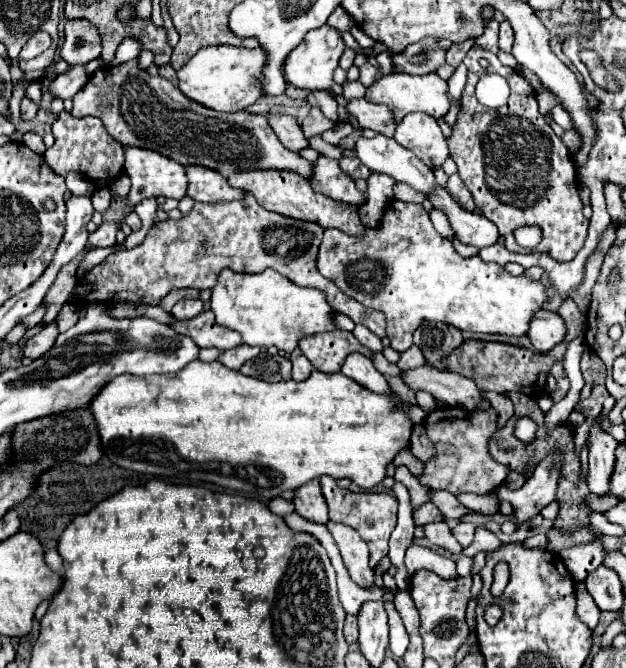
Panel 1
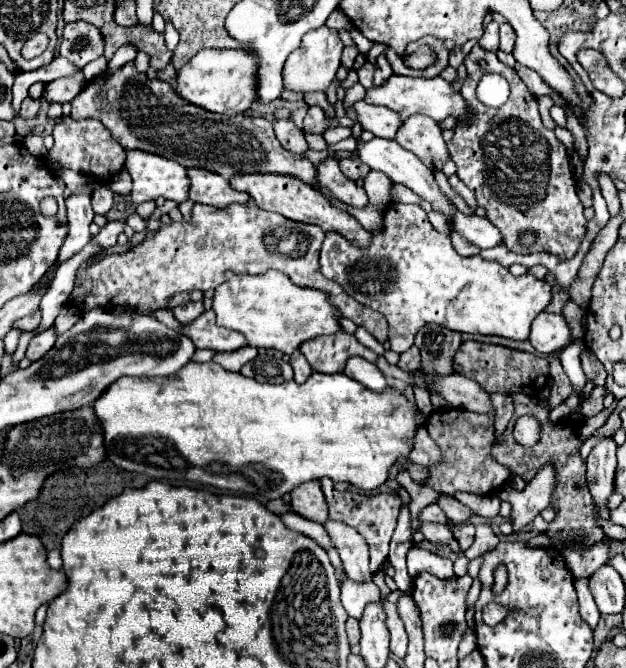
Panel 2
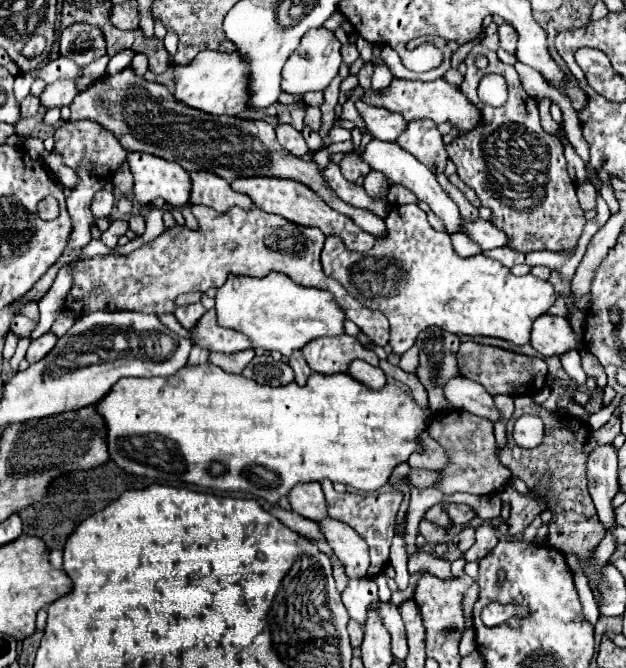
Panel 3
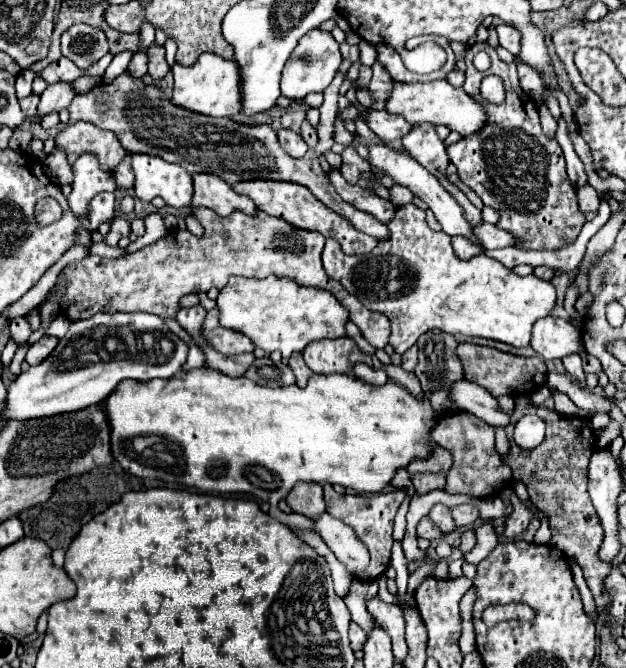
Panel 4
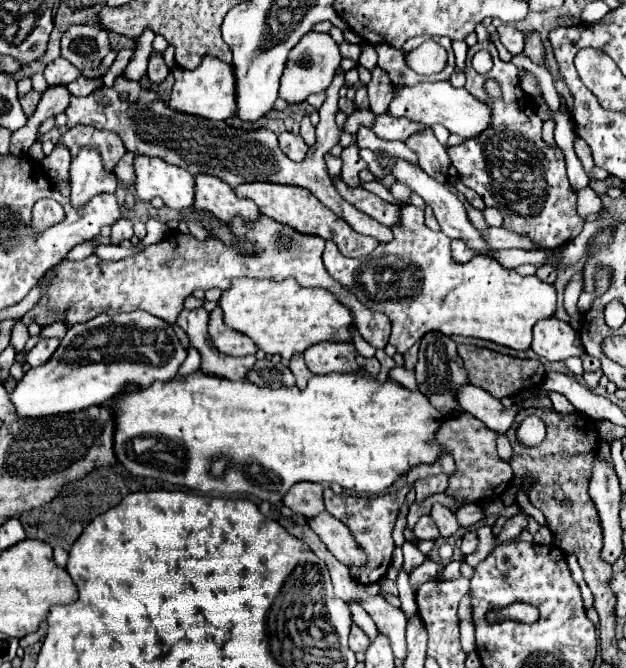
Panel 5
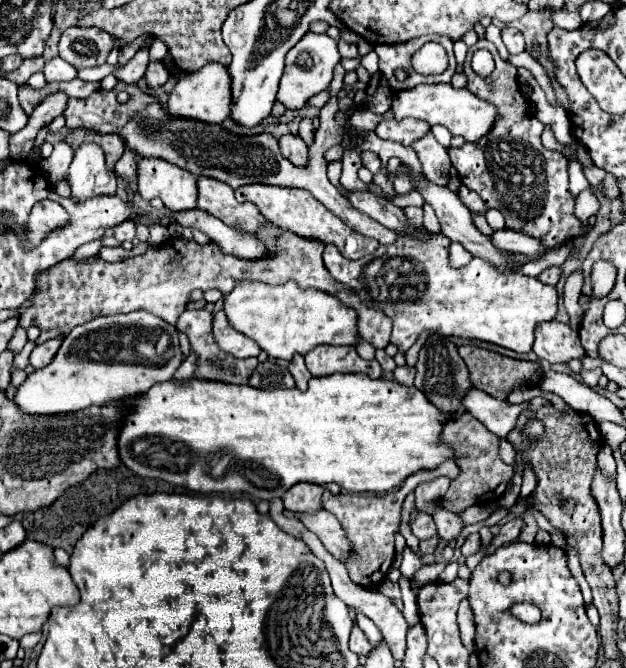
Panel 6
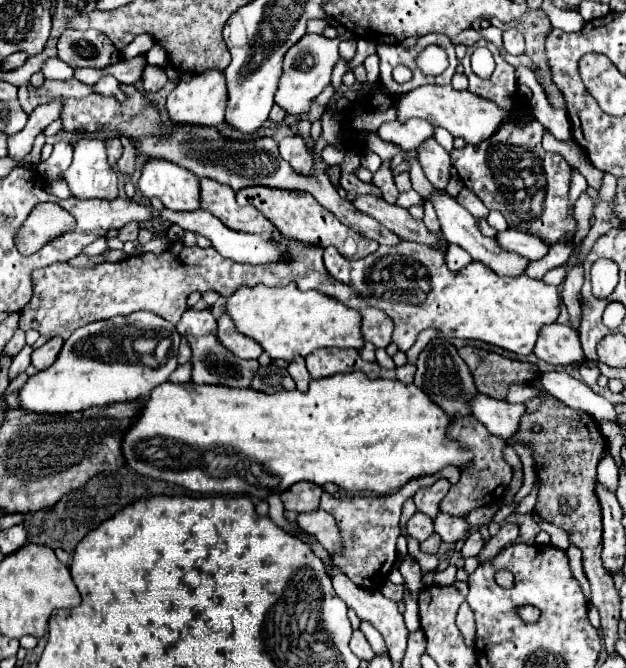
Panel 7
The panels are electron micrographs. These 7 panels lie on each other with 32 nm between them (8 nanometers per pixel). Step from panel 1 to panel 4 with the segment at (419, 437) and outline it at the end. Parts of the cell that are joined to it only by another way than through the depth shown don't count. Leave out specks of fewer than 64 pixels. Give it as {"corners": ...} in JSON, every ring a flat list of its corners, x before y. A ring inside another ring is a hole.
{"corners":[[430,446,430,456,424,460,412,460,410,474,414,472,446,472,452,466,452,456,440,446]]}

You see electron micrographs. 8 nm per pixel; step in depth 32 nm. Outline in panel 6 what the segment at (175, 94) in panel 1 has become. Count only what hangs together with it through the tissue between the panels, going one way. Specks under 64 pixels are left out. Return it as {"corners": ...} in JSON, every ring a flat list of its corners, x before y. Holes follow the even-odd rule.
{"corners":[[338,64,334,70,334,80,330,84,330,98,320,108,320,120,322,122,322,134,316,134,314,144,308,152,308,164,306,168,296,168,290,160,286,160,278,150,278,140,272,134,254,134,254,136,238,136,228,130,224,130,222,124,204,124,200,120,188,120,180,116,172,116,164,106,158,102,156,96,146,94,138,88,138,84,126,84,118,82,114,90,96,90,88,98,70,98,68,106,64,110,66,116,66,128,92,128,96,132,114,132,120,134,122,140,130,150,134,150,138,156,154,156,162,158,166,162,172,162,194,176,210,176,220,182,226,182,232,188,244,186,244,184,274,184,274,186,294,186,304,188,312,192,316,200,320,200,330,212,334,212,342,222,346,222,352,230,358,234,376,238,380,244,392,244,396,240,396,234,388,228,384,228,380,222,372,220,370,216,356,210,340,192,338,188,328,180,326,176,326,160,322,162,322,156,326,150,342,142,344,128,334,120,338,112,338,92,344,86,344,74,346,70],[118,92,128,92,128,100,120,102]]}

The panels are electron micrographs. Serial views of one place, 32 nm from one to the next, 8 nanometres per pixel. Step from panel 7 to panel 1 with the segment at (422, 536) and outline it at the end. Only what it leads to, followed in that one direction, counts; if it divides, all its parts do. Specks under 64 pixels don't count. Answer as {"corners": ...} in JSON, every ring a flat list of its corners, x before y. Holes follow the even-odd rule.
{"corners":[[434,522,434,524,426,524,426,538,430,540,430,544,444,548,444,552,448,554,462,554,462,548,458,544,458,540,452,536,450,528,446,526,446,522]]}

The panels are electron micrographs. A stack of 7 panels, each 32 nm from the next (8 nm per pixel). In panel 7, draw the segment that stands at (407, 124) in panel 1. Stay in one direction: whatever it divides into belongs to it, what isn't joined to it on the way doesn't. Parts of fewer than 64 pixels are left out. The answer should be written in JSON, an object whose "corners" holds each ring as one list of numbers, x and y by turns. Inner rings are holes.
{"corners":[[434,138,424,140,424,144,420,144,416,152,418,152,422,170,426,178,430,180,430,184,436,188,446,188,450,180,450,168,452,168,450,154]]}

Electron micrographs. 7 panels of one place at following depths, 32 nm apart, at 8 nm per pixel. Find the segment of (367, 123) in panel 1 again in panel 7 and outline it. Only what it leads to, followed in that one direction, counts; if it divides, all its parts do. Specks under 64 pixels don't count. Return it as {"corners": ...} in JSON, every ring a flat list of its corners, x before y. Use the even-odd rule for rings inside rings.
{"corners":[[420,118,406,120,406,122,394,120,394,122,384,122,378,128,378,136,386,142,400,144,404,150,416,150,422,140,426,140,434,134,432,130,434,130,434,126]]}

